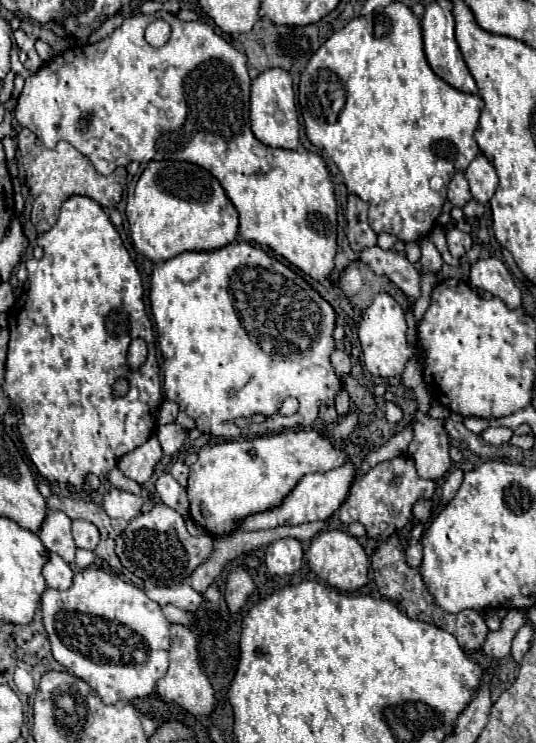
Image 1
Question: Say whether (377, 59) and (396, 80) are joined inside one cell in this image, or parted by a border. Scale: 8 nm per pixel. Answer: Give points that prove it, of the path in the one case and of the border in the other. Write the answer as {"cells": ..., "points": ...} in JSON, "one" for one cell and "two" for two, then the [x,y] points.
{"cells":"one","points":[[386,68]]}

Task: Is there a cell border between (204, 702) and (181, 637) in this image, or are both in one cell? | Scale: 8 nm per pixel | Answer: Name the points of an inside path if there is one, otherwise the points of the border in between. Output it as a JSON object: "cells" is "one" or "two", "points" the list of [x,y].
{"cells":"one","points":[[195,669]]}

